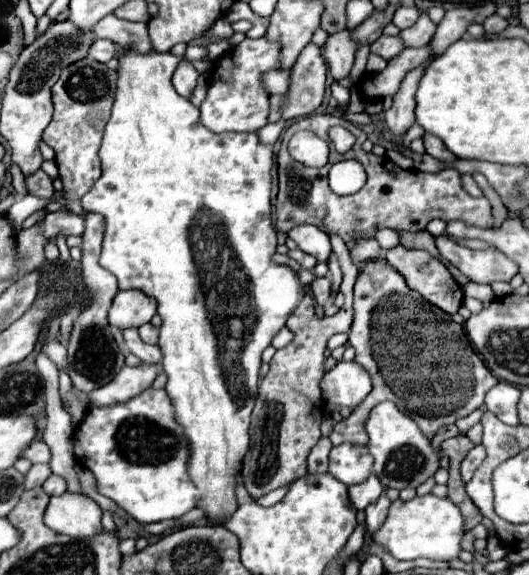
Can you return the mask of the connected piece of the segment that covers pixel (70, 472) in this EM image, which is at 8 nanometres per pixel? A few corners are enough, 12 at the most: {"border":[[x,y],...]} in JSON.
{"border":[[43,352],[37,368],[45,380],[49,466],[83,494],[75,474],[71,418],[61,408],[57,366]]}

